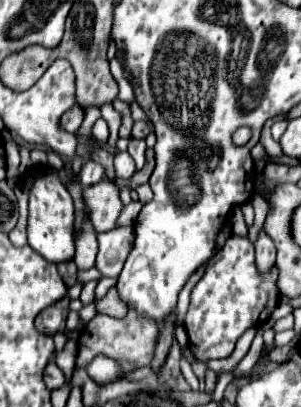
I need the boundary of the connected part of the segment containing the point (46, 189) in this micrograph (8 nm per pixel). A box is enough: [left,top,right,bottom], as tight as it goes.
[28,170,74,264]

